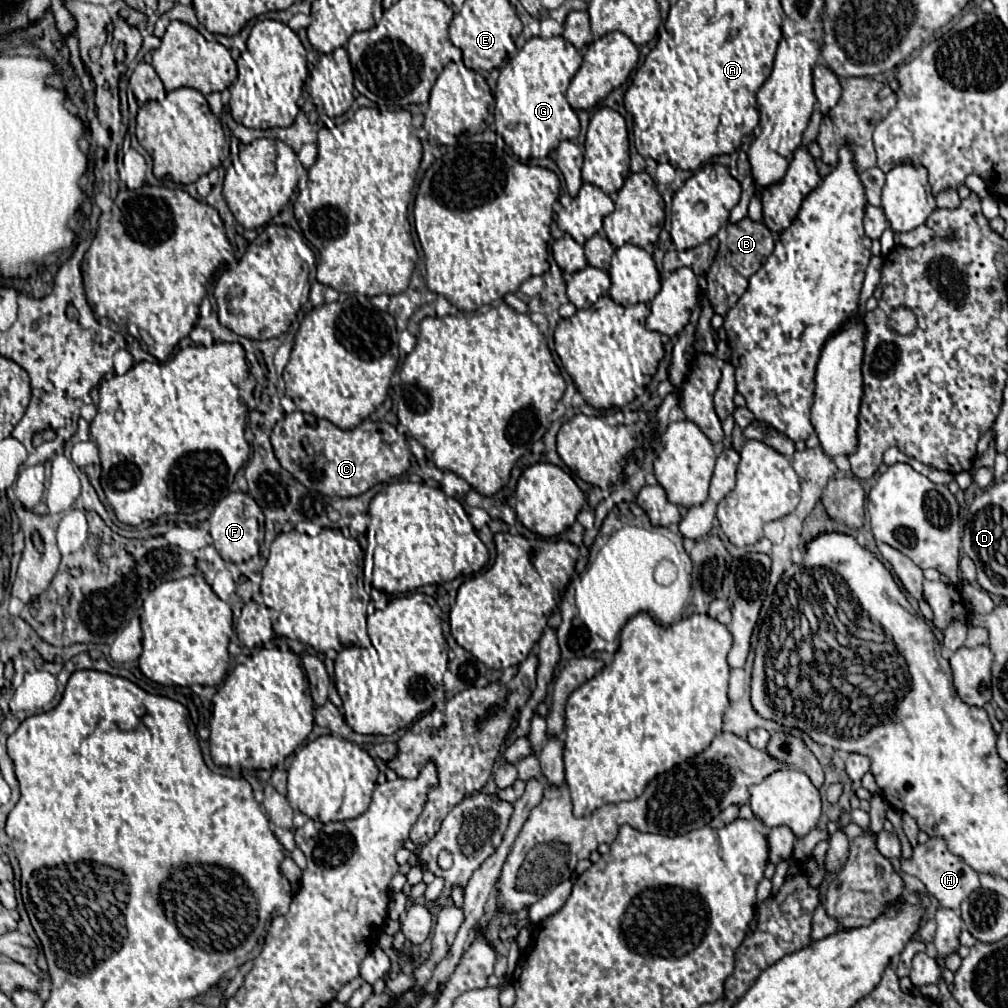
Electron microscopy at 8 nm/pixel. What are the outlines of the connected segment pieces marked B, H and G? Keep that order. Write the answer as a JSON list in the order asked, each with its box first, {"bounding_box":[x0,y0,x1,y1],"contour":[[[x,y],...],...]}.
[{"bounding_box":[706,217,774,315],"contour":[[[744,217],[736,225],[726,225],[726,239],[720,243],[718,255],[706,275],[706,279],[708,279],[706,297],[708,297],[714,313],[726,315],[728,309],[732,309],[736,305],[736,301],[748,287],[750,275],[756,273],[764,265],[764,259],[768,259],[768,255],[772,253],[772,247],[774,247],[774,235],[762,221],[756,223],[750,217]]]},{"bounding_box":[902,839,980,909],"contour":[[[928,839],[928,843],[916,845],[912,859],[908,859],[908,861],[902,859],[902,871],[918,877],[926,885],[930,897],[934,897],[940,903],[940,907],[948,907],[948,909],[958,909],[960,903],[972,891],[976,891],[980,887],[978,873],[972,867],[968,867],[960,857],[952,855],[948,851],[944,839]]]},{"bounding_box":[494,37,582,163],"contour":[[[532,37],[526,41],[526,45],[520,49],[516,57],[512,57],[502,69],[498,77],[498,87],[494,91],[496,99],[496,109],[494,109],[494,119],[496,119],[496,131],[502,135],[504,143],[520,157],[522,163],[528,163],[532,159],[542,159],[546,157],[552,149],[558,147],[560,141],[564,139],[576,139],[580,133],[580,123],[576,117],[576,111],[568,105],[566,101],[566,89],[576,75],[576,71],[582,65],[582,55],[568,43],[564,37]]]}]

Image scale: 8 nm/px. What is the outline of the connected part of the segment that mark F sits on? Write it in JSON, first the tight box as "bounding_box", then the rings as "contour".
{"bounding_box":[208,491,264,563],"contour":[[[242,491],[228,493],[216,505],[208,523],[210,523],[210,535],[214,541],[214,547],[224,561],[240,563],[240,561],[248,561],[250,557],[254,557],[258,553],[260,543],[264,539],[264,515],[262,515],[258,503],[248,493],[242,493]]]}

